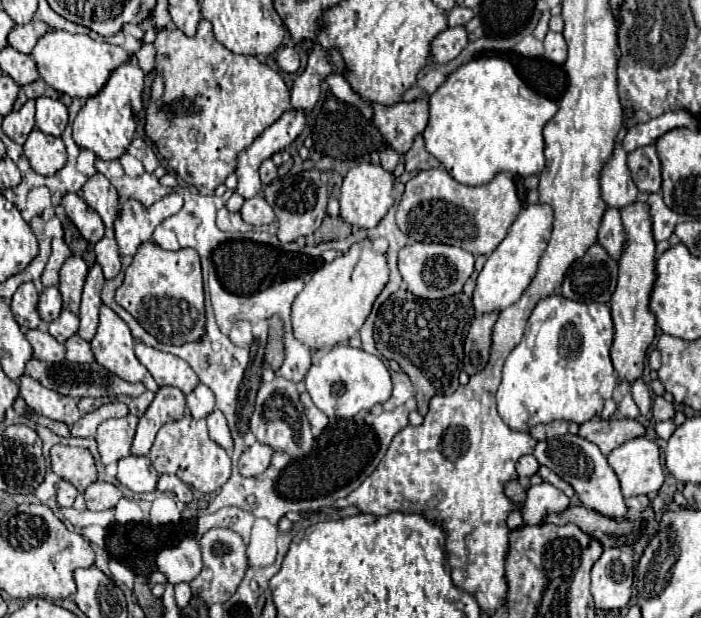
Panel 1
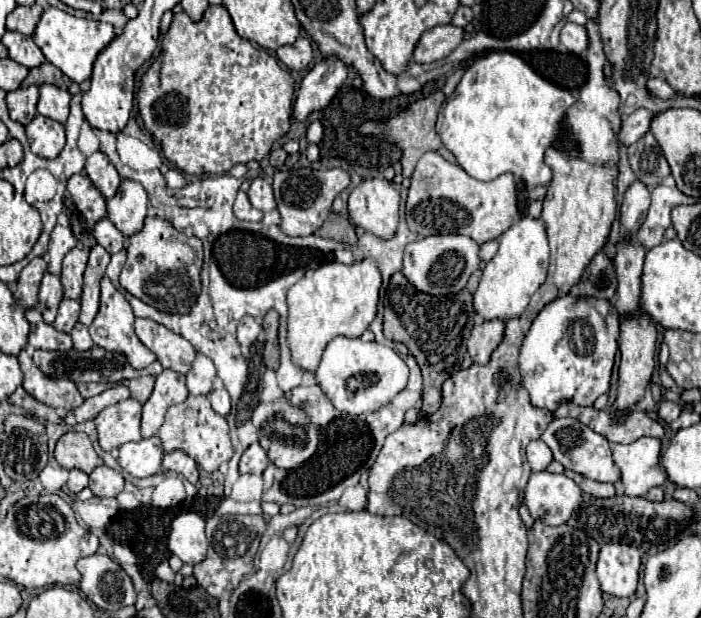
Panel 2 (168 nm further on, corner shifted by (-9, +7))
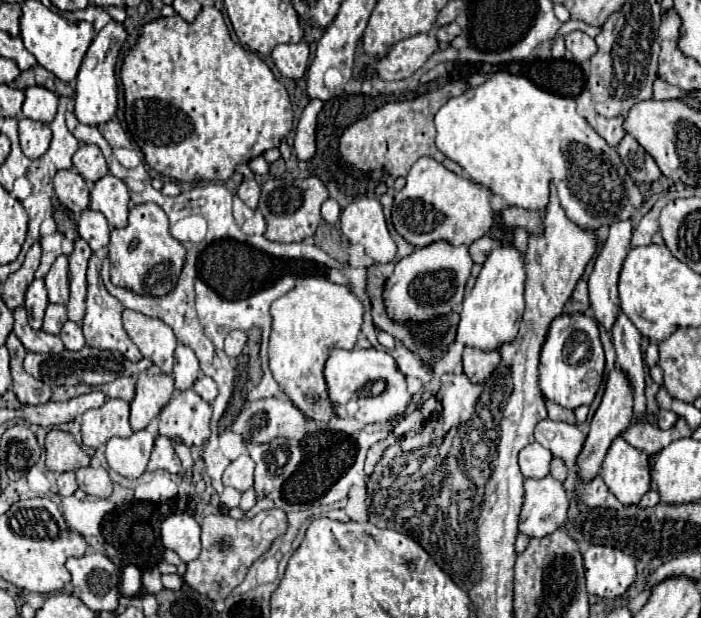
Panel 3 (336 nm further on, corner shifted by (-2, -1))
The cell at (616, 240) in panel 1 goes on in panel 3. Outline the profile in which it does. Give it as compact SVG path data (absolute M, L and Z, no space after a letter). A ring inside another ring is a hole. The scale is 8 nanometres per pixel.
M621 311L611 329L611 339L617 351L617 365L627 373L635 393L635 415L637 419L645 413L645 379L643 379L643 353L641 353L641 333L635 329L631 319Z

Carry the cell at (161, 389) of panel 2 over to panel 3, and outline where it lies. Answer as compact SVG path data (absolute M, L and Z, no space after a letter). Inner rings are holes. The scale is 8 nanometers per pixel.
M151 367L137 377L137 393L131 401L131 429L145 429L161 409L173 399L175 383L159 367Z

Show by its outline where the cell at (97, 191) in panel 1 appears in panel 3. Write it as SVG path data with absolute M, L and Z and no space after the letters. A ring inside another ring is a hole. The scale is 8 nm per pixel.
M81 145L73 155L73 167L87 183L95 183L107 175L107 163L97 145Z

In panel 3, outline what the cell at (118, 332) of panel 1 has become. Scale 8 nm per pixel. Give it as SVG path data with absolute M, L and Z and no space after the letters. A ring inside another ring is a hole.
M97 255L91 257L89 261L89 269L87 269L87 281L89 281L89 291L87 291L87 313L83 319L83 335L87 345L95 347L95 349L107 349L107 351L117 351L123 357L127 357L129 361L141 361L143 355L139 353L139 349L135 347L135 343L127 337L123 323L121 323L121 313L123 313L123 305L105 289L103 281L101 281L101 259Z

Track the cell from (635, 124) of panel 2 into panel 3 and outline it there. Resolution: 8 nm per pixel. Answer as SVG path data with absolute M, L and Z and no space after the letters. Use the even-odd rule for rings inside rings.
M597 117L595 131L597 131L611 147L617 147L619 141L627 135L625 129L623 129L623 117L613 117L613 119Z

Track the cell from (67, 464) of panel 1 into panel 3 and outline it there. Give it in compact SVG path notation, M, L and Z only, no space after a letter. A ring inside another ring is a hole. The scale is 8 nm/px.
M51 431L45 439L45 453L47 453L47 469L53 473L65 473L75 471L81 467L87 467L91 457L75 443L71 433L65 431Z

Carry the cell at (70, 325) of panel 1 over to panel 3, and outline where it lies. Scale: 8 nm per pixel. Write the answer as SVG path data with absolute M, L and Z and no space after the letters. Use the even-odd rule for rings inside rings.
M49 305L45 311L45 321L43 321L43 331L57 335L67 321L67 307L65 305Z

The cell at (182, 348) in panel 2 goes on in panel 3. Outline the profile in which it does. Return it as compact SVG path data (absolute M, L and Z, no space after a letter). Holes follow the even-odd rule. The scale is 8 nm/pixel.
M123 311L123 327L129 339L139 347L143 357L151 359L163 373L171 375L175 363L177 337L169 325L159 319L145 317L137 311Z

